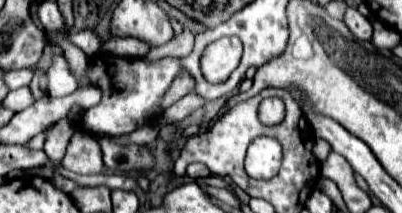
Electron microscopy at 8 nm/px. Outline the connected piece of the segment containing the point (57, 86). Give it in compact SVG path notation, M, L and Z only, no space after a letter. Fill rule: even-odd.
M54 56L52 66L46 70L48 74L48 90L50 96L66 96L76 90L76 78L70 72L64 56Z

